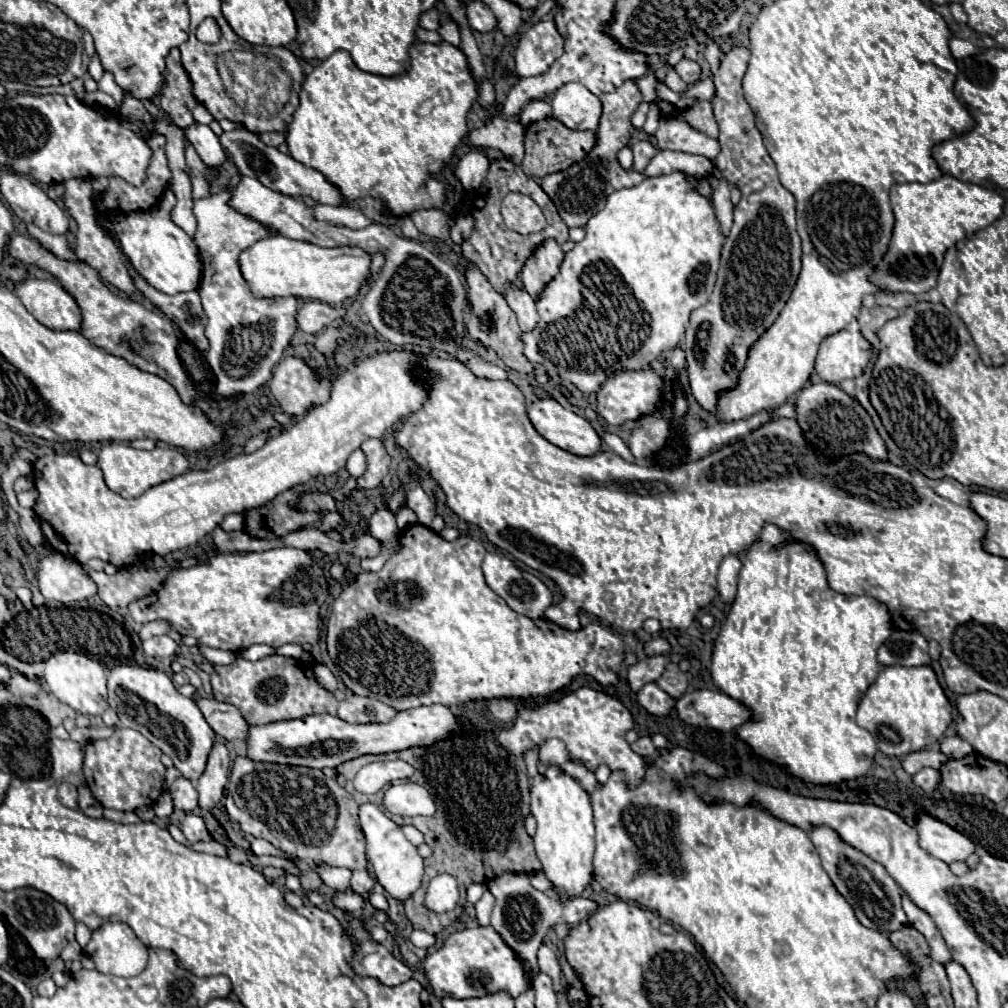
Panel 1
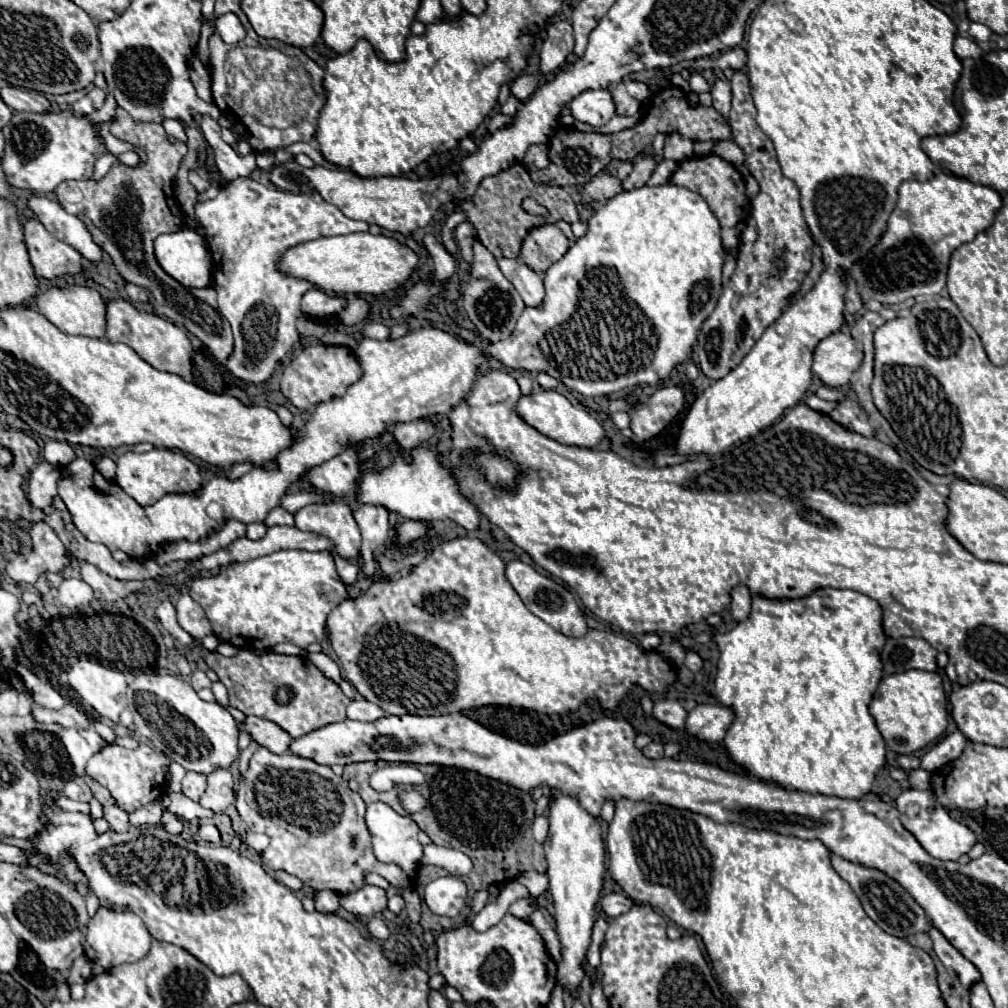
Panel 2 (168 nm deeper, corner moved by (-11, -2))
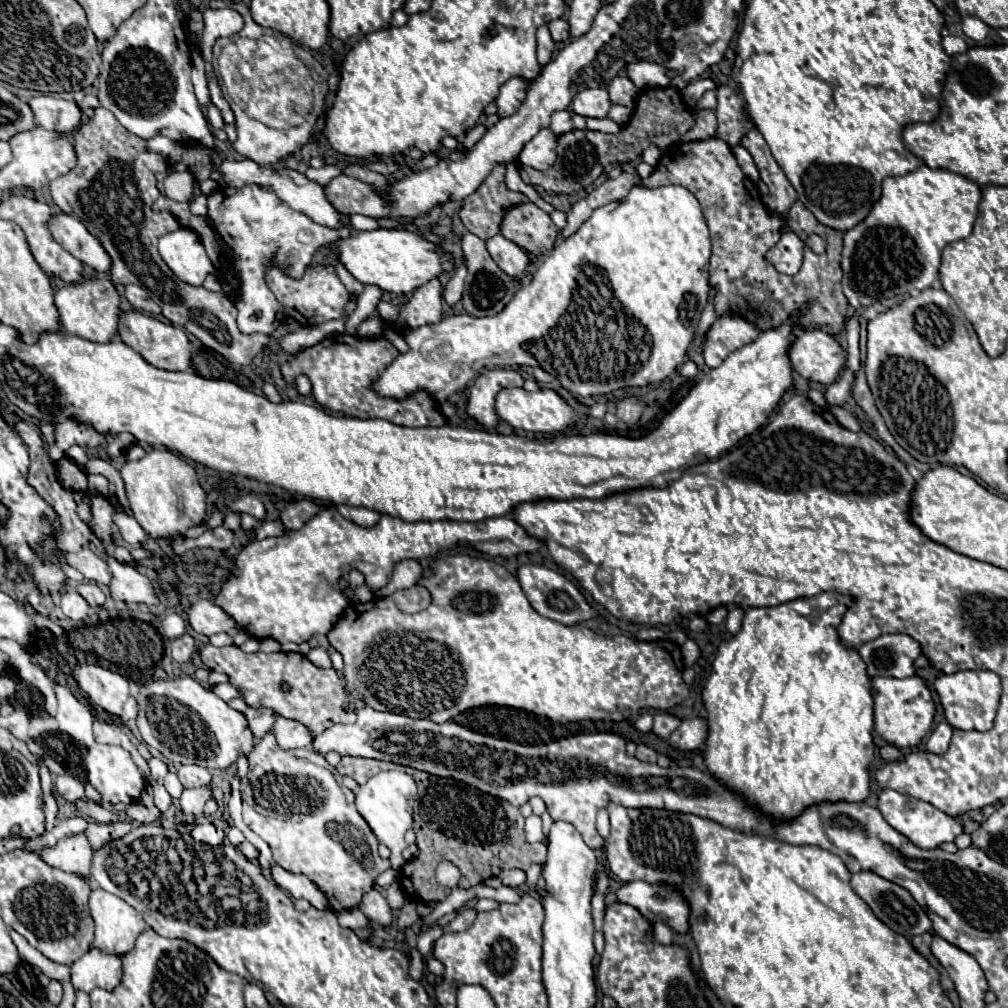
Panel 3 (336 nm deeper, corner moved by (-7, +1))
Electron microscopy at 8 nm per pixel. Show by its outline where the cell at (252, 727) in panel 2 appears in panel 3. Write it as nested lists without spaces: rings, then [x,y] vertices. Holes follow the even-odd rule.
[[[276,716],[270,732],[276,736],[276,742],[282,750],[306,748],[310,746],[310,740],[312,740],[312,734],[306,732],[304,724],[298,724],[296,720],[288,720],[282,716]]]

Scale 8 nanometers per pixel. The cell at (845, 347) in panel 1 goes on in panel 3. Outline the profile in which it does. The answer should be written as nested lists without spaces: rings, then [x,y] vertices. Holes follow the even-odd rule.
[[[822,330],[800,332],[790,346],[790,360],[798,374],[820,384],[832,384],[844,368],[844,350],[836,338]]]

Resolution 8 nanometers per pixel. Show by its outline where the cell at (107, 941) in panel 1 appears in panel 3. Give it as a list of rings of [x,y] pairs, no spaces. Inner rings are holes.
[[[98,888],[92,890],[90,894],[90,914],[94,918],[96,930],[94,930],[94,942],[90,948],[96,948],[104,954],[116,954],[116,956],[124,956],[126,952],[130,952],[134,948],[136,938],[148,928],[142,914],[136,912],[130,904],[126,904],[122,898]]]

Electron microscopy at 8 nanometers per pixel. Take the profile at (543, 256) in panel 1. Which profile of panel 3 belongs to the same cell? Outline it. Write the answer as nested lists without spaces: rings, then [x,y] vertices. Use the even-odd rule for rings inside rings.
[[[526,202],[506,212],[502,220],[502,236],[518,244],[530,256],[542,256],[556,246],[560,230],[550,216],[536,204]]]

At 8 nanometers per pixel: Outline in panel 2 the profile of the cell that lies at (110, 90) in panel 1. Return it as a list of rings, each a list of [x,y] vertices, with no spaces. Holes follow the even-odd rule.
[[[120,107],[116,109],[116,119],[110,127],[110,133],[114,133],[116,139],[134,139],[134,145],[146,155],[144,165],[128,167],[116,161],[98,181],[64,181],[56,187],[58,203],[66,213],[78,215],[92,233],[100,233],[102,229],[102,237],[94,237],[96,245],[100,245],[110,255],[116,271],[124,277],[124,281],[146,289],[150,305],[158,315],[164,315],[178,327],[186,327],[210,349],[210,353],[220,363],[226,363],[234,347],[234,339],[230,323],[226,323],[226,319],[218,311],[216,291],[212,287],[186,289],[166,271],[162,271],[154,257],[154,239],[162,233],[180,231],[186,225],[180,209],[174,207],[174,213],[170,209],[172,181],[186,155],[186,145],[170,143],[162,125],[136,123]]]

